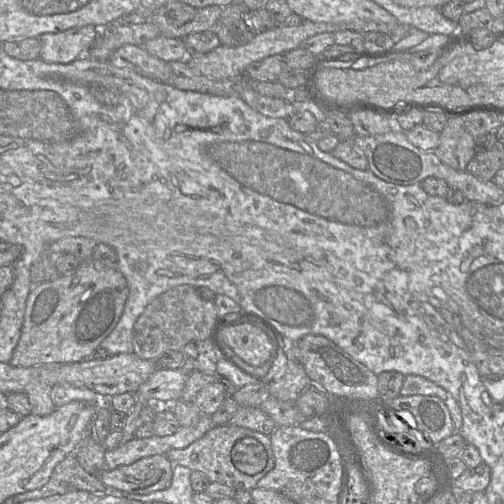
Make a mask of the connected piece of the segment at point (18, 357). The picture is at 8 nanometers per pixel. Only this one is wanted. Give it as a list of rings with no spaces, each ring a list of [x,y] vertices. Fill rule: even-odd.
[[[92,258],[83,260],[71,274],[60,275],[56,280],[43,281],[33,286],[27,298],[21,336],[10,364],[31,367],[76,363],[91,358],[120,320],[128,295],[128,284],[121,271]]]

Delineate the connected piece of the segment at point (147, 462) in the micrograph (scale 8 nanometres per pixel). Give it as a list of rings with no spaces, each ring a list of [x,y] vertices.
[[[157,454],[129,465],[104,470],[99,478],[107,488],[132,494],[150,494],[171,484],[173,467],[174,464],[165,454]]]

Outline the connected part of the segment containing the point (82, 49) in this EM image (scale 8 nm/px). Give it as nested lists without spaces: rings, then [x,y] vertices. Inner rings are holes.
[[[93,25],[71,28],[58,33],[39,36],[41,51],[39,58],[47,63],[68,64],[87,55],[87,51],[98,36]]]

